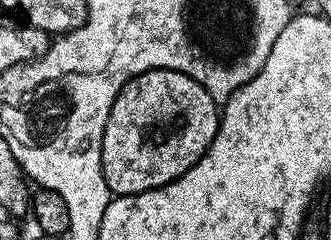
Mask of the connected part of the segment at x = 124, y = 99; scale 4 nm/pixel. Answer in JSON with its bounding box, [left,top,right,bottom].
[102,70,220,195]

